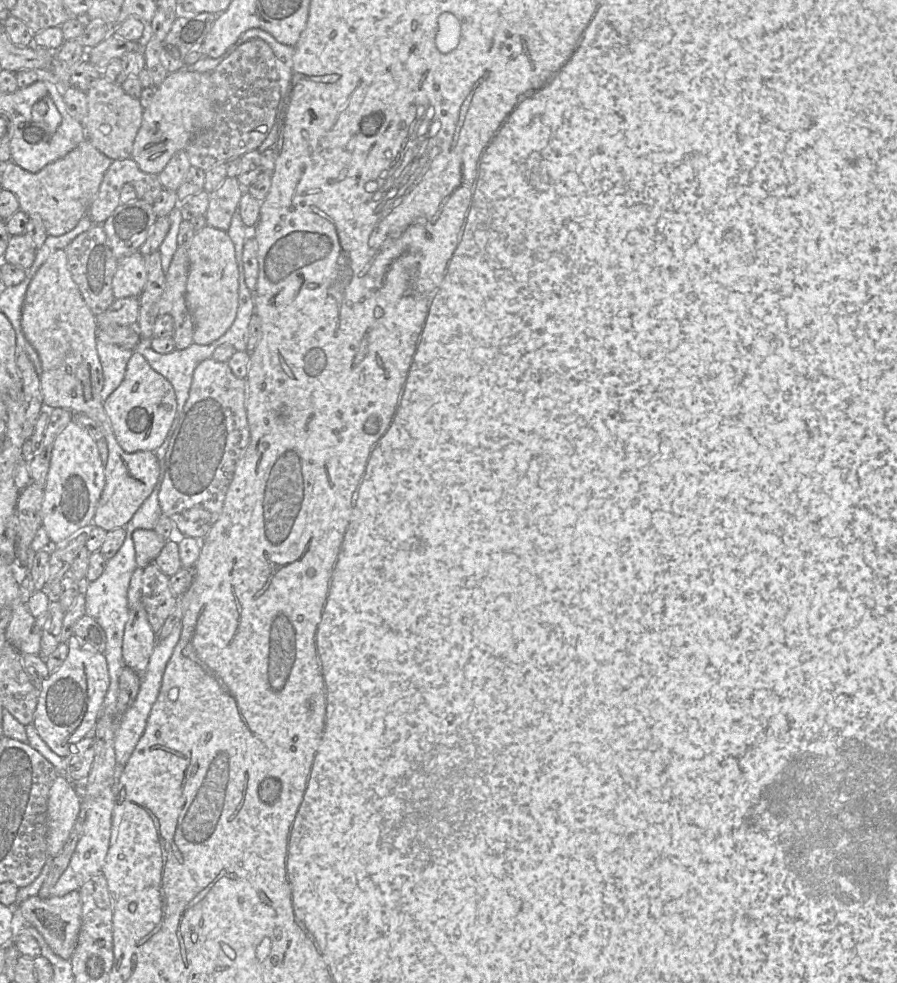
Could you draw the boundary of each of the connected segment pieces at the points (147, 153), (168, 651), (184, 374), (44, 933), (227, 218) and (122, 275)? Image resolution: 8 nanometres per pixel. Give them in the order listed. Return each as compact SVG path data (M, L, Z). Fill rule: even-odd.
M184 69L170 73L156 88L152 102L144 109L131 158L143 172L158 175L175 153L185 150L193 137L212 127L214 118L214 89L211 73Z
M177 625L167 637L160 640L159 643L154 647L154 650L149 660L149 664L147 666L147 670L145 672L145 676L141 681L139 692L134 702L126 710L126 712L117 720L118 725L113 742L115 745L117 772L125 766L145 730L147 719L149 717L154 703L158 698L161 689L165 668L173 654L175 646L179 641L180 635L181 625Z
M142 338L135 351L144 356L153 370L171 383L179 412L189 396L196 367L206 359L211 359L213 352L219 346L214 343L209 345L192 344L183 350L160 354L150 347L151 340Z
M71 891L64 896L50 896L45 899L36 895L18 904L17 908L26 925L36 929L56 955L70 960L81 926L82 906L78 891Z
M227 177L219 188L209 194L209 206L205 213L207 226L227 232L230 228L231 220L238 209L242 195L245 192L236 178Z
M134 253L118 261L113 277L112 288L116 299L139 297L147 282L145 258L140 253Z

